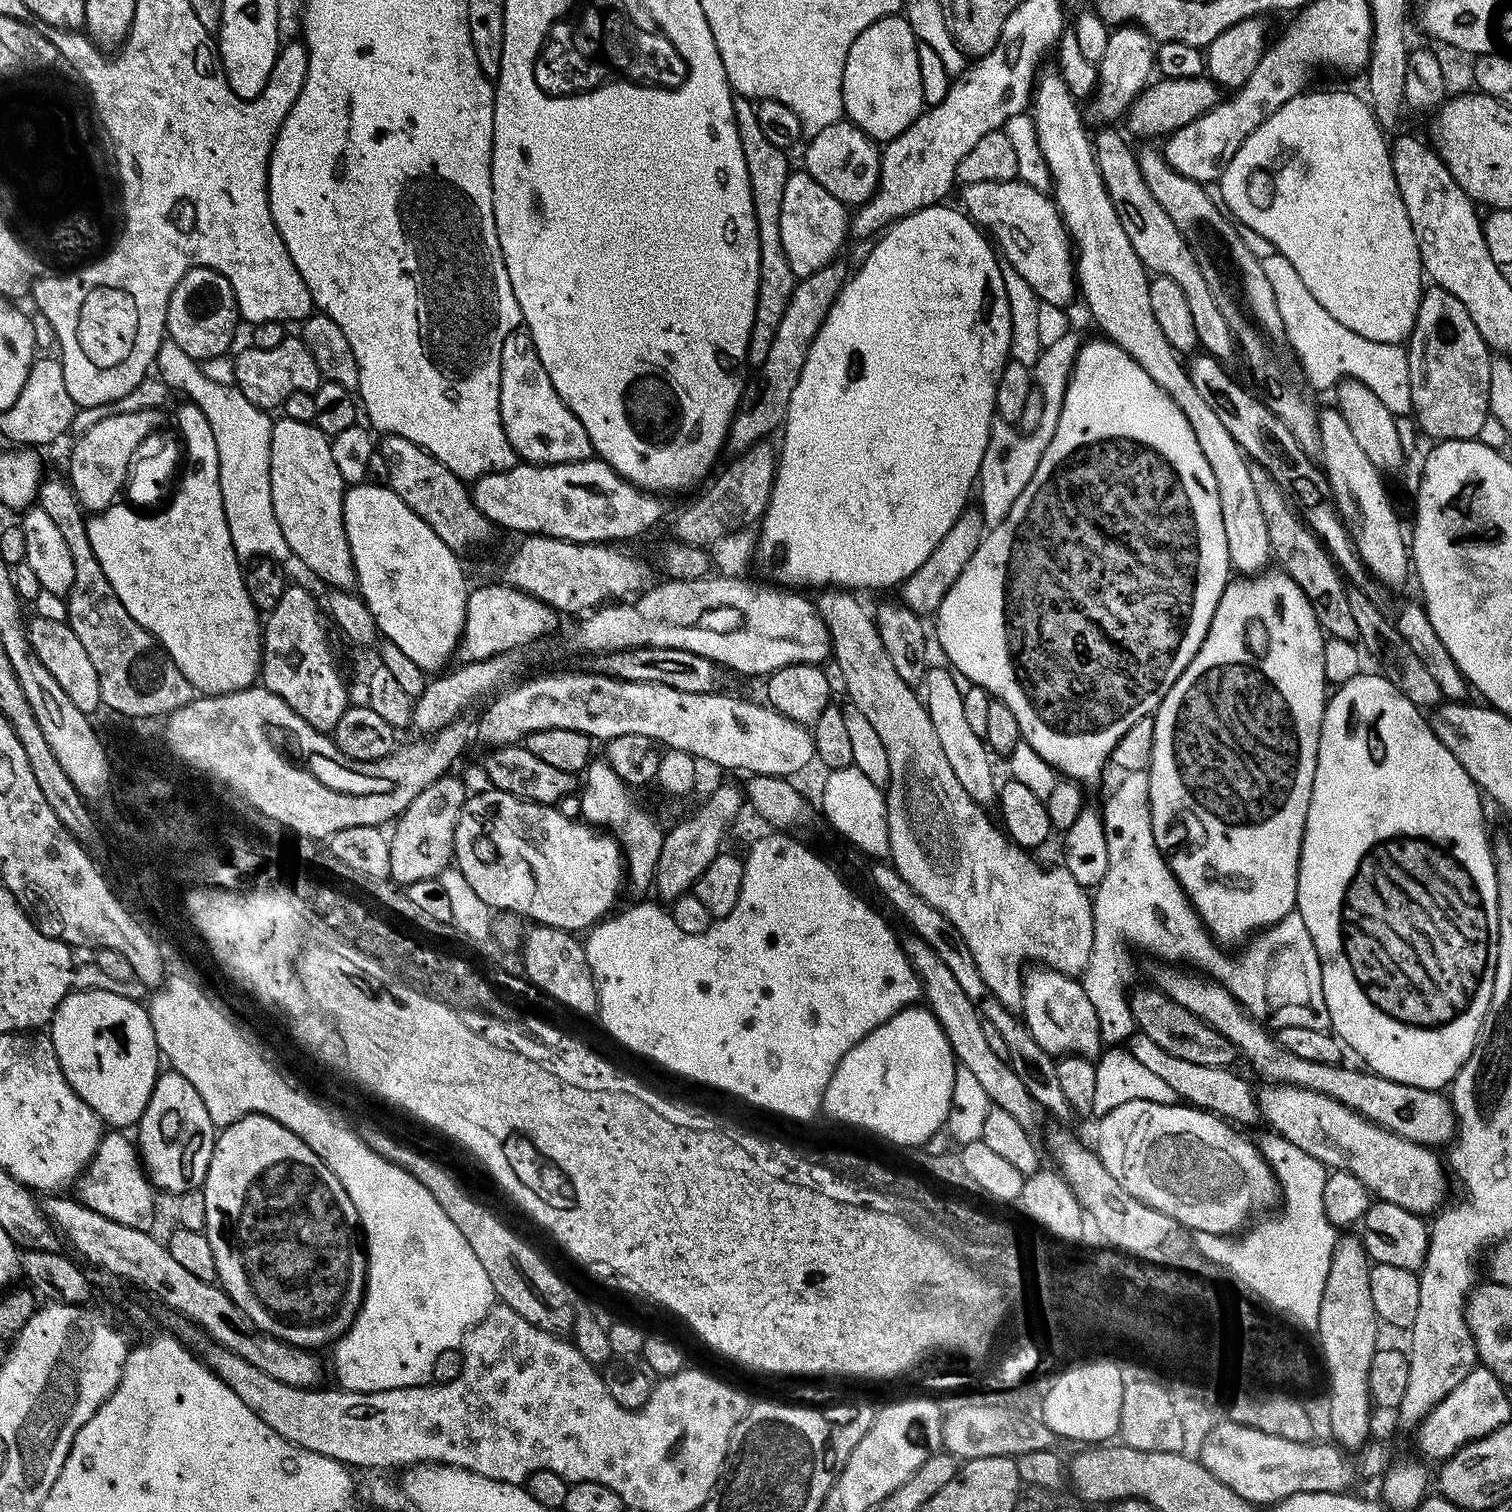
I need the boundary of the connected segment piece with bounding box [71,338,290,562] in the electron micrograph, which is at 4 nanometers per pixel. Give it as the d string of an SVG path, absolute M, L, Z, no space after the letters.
M165 338L158 346L154 372L160 375L160 380L154 376L147 376L130 392L130 394L116 400L113 404L103 404L79 409L72 420L73 431L84 432L95 422L103 418L112 417L114 413L136 413L143 409L158 410L165 404L168 396L168 388L177 388L185 392L187 399L197 404L206 414L206 422L210 422L210 430L214 430L214 446L218 446L219 460L219 486L222 490L222 506L226 510L226 526L230 526L230 538L237 556L241 561L251 562L257 558L265 560L279 560L281 562L289 559L290 553L286 546L286 538L282 534L282 526L278 526L278 518L274 518L274 502L270 498L270 442L272 441L273 417L265 409L254 406L246 394L235 384L235 363L227 355L215 356L198 363L178 342Z

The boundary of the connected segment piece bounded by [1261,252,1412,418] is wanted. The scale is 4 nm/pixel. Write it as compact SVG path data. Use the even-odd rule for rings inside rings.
M1272 252L1261 259L1266 278L1274 288L1289 347L1304 368L1309 387L1318 392L1338 385L1343 379L1359 380L1368 386L1395 417L1412 412L1409 360L1407 349L1400 344L1378 343L1342 326L1310 294L1302 278L1285 256Z

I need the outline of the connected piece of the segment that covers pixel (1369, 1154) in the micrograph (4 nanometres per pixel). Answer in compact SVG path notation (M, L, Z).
M1265 1083L1263 1087L1258 1092L1259 1115L1268 1119L1267 1127L1271 1131L1301 1148L1305 1156L1322 1162L1329 1169L1354 1174L1377 1201L1393 1203L1419 1214L1435 1213L1445 1203L1444 1191L1449 1180L1446 1164L1432 1153L1435 1151L1429 1145L1379 1128L1353 1108L1321 1092L1293 1084Z

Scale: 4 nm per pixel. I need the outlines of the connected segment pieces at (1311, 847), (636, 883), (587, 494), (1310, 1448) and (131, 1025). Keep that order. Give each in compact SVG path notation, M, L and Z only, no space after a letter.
M1361 674L1350 682L1339 685L1327 697L1318 742L1318 762L1314 770L1314 786L1306 814L1304 841L1300 847L1300 869L1296 883L1295 909L1302 914L1306 930L1317 948L1320 959L1322 990L1332 1019L1331 1031L1345 1045L1348 1044L1368 1063L1367 1067L1382 1078L1440 1090L1451 1085L1460 1067L1470 1058L1496 977L1496 935L1498 934L1498 878L1496 860L1492 857L1492 844L1488 828L1484 825L1484 808L1480 805L1482 793L1476 783L1462 770L1458 758L1442 746L1434 734L1425 713L1410 703L1383 674Z
M593 759L582 776L582 791L579 793L580 812L589 825L616 837L620 850L624 853L627 883L644 892L654 884L665 829L660 828L659 822L632 797L632 792L633 789L625 784L622 778L618 778L618 774L614 774L607 760Z
M599 458L569 464L517 462L505 472L479 476L470 488L474 506L497 529L549 536L575 544L612 544L648 532L664 516L659 495L635 488Z
M1224 1418L1216 1422L1205 1435L1204 1441L1198 1449L1198 1459L1218 1482L1230 1486L1234 1494L1246 1498L1254 1506L1271 1506L1277 1500L1285 1500L1299 1492L1344 1492L1347 1484L1352 1480L1352 1464L1344 1460L1345 1453L1335 1443L1314 1444L1302 1441L1287 1440L1280 1436L1271 1436L1262 1430L1251 1428L1249 1425L1235 1424Z
M79 990L69 991L64 997L64 1001L56 1007L56 1013L52 1015L50 1021L50 1035L52 1045L56 1051L58 1062L62 1066L62 1074L66 1078L66 1082L78 1094L78 1098L82 1098L82 1102L86 1102L86 1106L90 1106L90 1110L94 1110L94 1114L98 1114L98 1118L105 1125L111 1126L116 1130L128 1130L128 1127L139 1125L140 1119L143 1118L143 1112L146 1110L147 1103L150 1102L152 1091L155 1088L157 1075L161 1071L162 1053L158 1042L154 1038L154 1026L148 1017L148 1009L142 1003L139 1004L136 1000L131 1000L130 997L124 996L120 992L82 992Z

